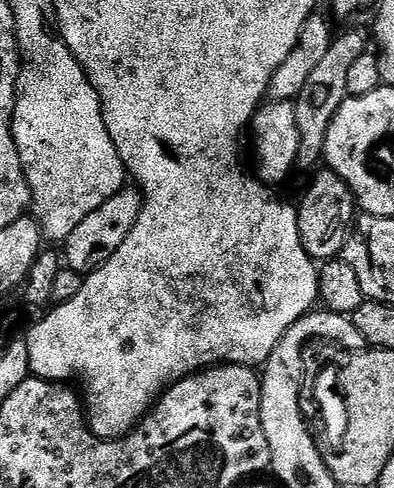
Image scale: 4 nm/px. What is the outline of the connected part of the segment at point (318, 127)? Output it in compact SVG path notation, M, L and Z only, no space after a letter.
M348 30L345 34L337 33L332 39L326 56L320 61L318 68L314 68L314 72L310 72L310 80L306 80L302 92L294 100L298 116L298 132L300 133L300 151L296 156L296 161L301 167L303 165L315 167L317 165L315 162L321 161L326 132L330 128L338 108L342 108L344 99L348 97L346 68L350 68L354 64L354 60L358 60L358 56L365 54L369 49L368 42L370 46L369 31L368 34L364 30Z

